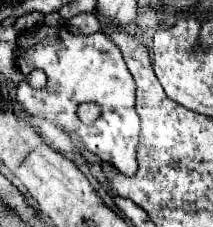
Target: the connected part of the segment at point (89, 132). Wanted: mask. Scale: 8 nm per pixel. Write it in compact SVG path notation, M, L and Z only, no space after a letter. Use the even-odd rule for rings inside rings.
M44 24L18 44L18 70L30 74L38 68L46 72L48 84L42 90L34 90L28 82L20 82L16 88L18 108L30 116L42 116L56 128L76 134L88 152L96 154L102 162L114 164L122 174L136 174L140 118L134 110L134 78L126 68L120 48L110 42L102 30L86 36L70 32L68 26ZM82 102L94 102L102 110L100 118L92 126L82 124L76 114Z

